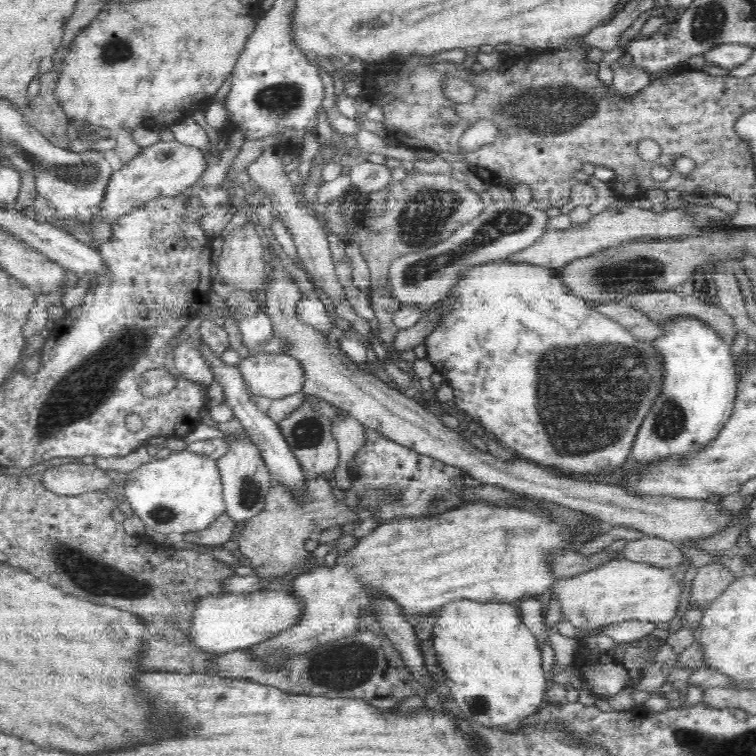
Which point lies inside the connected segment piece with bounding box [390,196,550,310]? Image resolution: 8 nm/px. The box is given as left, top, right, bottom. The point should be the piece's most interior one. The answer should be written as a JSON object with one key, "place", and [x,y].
{"place":[424,278]}

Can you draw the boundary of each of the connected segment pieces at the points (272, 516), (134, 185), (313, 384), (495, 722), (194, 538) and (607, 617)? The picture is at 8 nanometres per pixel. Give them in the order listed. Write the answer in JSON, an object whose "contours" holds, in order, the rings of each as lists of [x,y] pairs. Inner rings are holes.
{"contours":[[[[318,476],[315,480],[305,480],[305,495],[303,499],[294,497],[294,493],[282,484],[274,484],[271,486],[269,493],[265,498],[264,510],[248,520],[243,529],[237,534],[238,552],[236,553],[243,563],[249,565],[254,569],[255,575],[259,578],[270,577],[282,577],[294,568],[304,565],[311,552],[308,552],[304,548],[306,540],[310,540],[311,537],[317,537],[323,530],[330,528],[330,526],[344,525],[347,523],[358,523],[359,518],[363,519],[365,516],[369,516],[376,509],[381,507],[382,503],[385,503],[392,495],[391,492],[370,492],[370,496],[364,496],[364,498],[358,499],[358,506],[360,513],[354,513],[348,505],[340,503],[336,500],[336,497],[332,494],[332,485],[330,484],[330,477]]],[[[175,139],[172,142],[160,141],[144,148],[144,152],[140,152],[120,170],[113,172],[105,190],[105,198],[102,200],[103,208],[99,213],[99,218],[102,223],[114,223],[118,216],[136,210],[148,199],[180,194],[182,190],[194,186],[200,179],[208,167],[209,156],[210,154],[192,146],[182,145]]],[[[276,254],[272,266],[274,272],[268,282],[268,292],[262,292],[263,308],[270,317],[273,336],[290,342],[286,346],[288,347],[286,354],[301,364],[305,374],[300,392],[290,394],[290,398],[273,399],[266,413],[276,425],[279,426],[281,420],[295,411],[304,402],[305,396],[313,395],[346,411],[360,422],[364,430],[374,430],[379,436],[384,436],[406,448],[458,467],[483,484],[494,484],[531,498],[580,510],[609,526],[623,525],[639,530],[644,535],[680,543],[686,538],[687,540],[712,538],[734,522],[734,515],[722,511],[718,503],[693,498],[674,498],[672,495],[633,494],[632,491],[618,485],[580,481],[566,475],[554,474],[554,471],[538,466],[535,462],[501,461],[488,452],[480,451],[469,443],[467,438],[462,439],[455,429],[447,428],[438,417],[426,410],[415,394],[392,389],[375,374],[356,364],[340,348],[332,347],[323,334],[313,326],[304,324],[297,317],[297,306],[302,298],[300,290],[286,276],[284,266]]],[[[458,600],[452,601],[437,610],[437,622],[433,628],[433,635],[431,636],[434,650],[436,651],[436,659],[440,664],[440,668],[445,673],[445,678],[448,682],[448,688],[452,692],[452,699],[456,702],[462,718],[468,718],[470,721],[478,721],[484,726],[504,726],[510,725],[524,717],[537,713],[540,704],[546,700],[545,692],[548,690],[550,678],[542,669],[542,652],[538,645],[533,632],[526,627],[522,621],[521,612],[516,603],[496,603],[496,602],[478,602],[472,600]]],[[[225,512],[221,513],[208,528],[184,533],[182,545],[204,545],[214,547],[230,540],[238,522],[232,520]]],[[[611,559],[592,570],[573,576],[572,578],[557,580],[550,588],[548,594],[556,596],[560,603],[561,621],[569,622],[580,633],[594,633],[602,635],[604,627],[619,624],[628,620],[645,622],[674,622],[676,608],[682,596],[682,586],[670,578],[672,570],[660,570],[660,566],[652,563],[634,562],[632,559]]]]}

